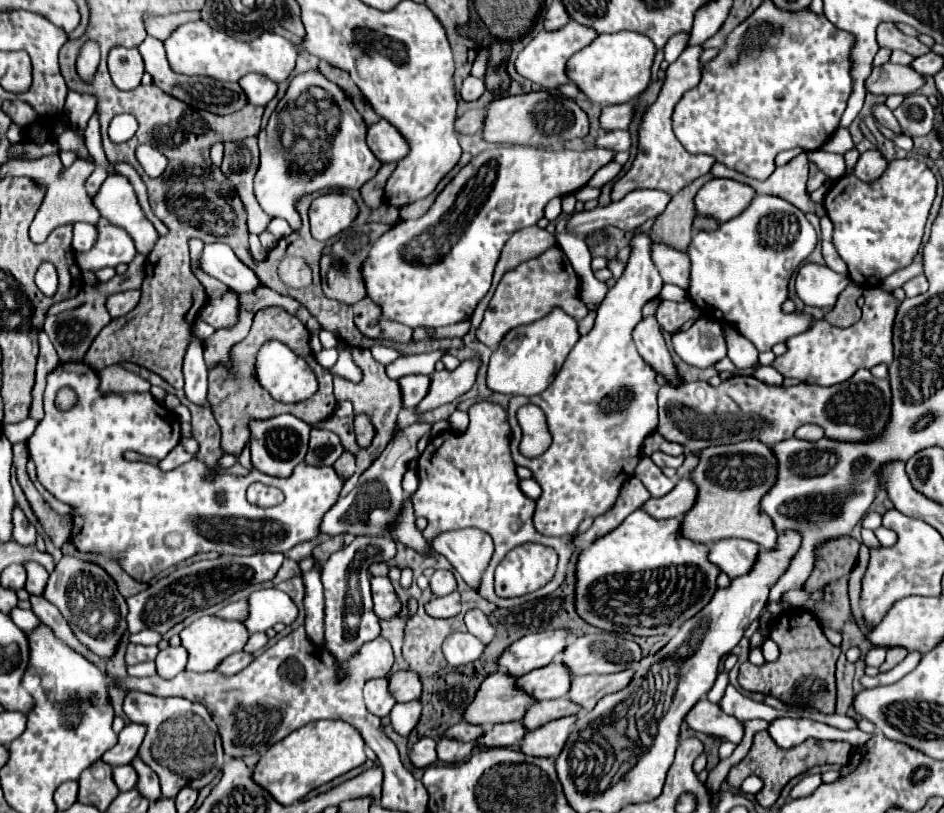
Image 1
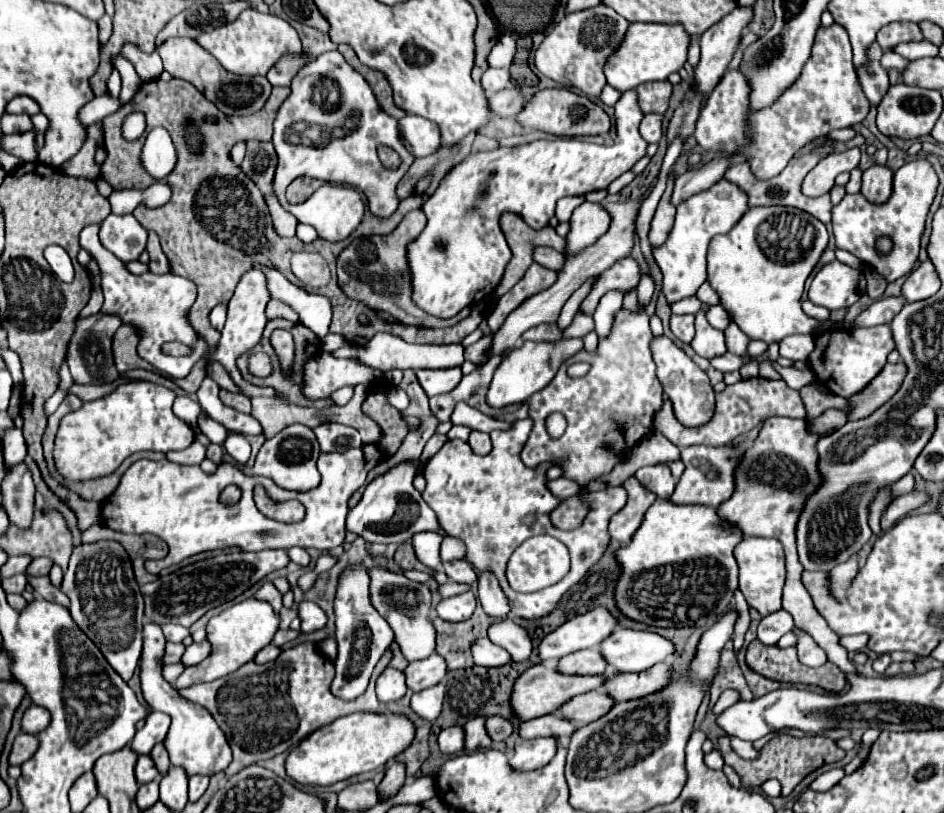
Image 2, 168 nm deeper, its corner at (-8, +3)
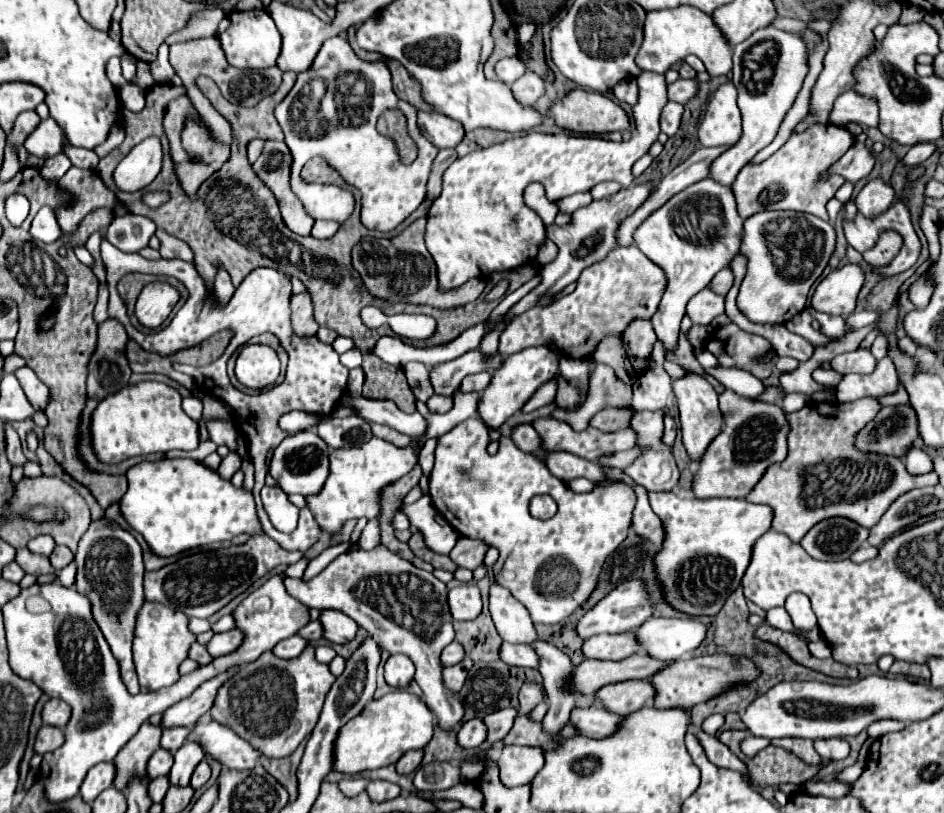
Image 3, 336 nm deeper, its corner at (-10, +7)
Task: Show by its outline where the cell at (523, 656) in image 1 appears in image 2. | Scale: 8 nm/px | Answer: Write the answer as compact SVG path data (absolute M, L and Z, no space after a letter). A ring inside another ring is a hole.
M604 607L576 615L574 619L562 623L552 633L542 637L538 645L538 657L542 661L562 659L564 655L570 655L574 651L598 647L598 643L608 637L614 625L616 619Z

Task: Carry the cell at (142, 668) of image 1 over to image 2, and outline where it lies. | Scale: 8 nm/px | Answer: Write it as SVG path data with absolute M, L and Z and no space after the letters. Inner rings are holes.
M164 665L162 667L162 677L168 681L168 683L172 683L174 685L174 681L178 679L178 675L184 671L184 665Z

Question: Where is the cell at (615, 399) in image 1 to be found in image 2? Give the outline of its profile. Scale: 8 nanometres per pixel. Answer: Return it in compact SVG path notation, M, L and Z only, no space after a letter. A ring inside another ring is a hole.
M638 303L638 311L628 311L628 309L620 309L614 317L614 323L612 323L612 331L610 335L606 337L600 337L598 339L598 347L596 351L578 351L574 357L570 357L570 361L566 361L566 365L562 365L562 369L558 371L558 377L554 377L554 381L542 389L542 393L534 393L534 397L530 399L530 405L528 405L528 417L534 421L534 427L530 431L530 437L522 449L522 461L528 467L536 467L540 463L550 461L554 465L558 465L562 469L562 477L570 479L570 481L576 481L580 491L568 499L564 499L552 513L550 513L550 521L558 527L558 529L566 529L566 531L572 531L572 529L578 529L582 525L582 521L586 519L586 513L590 511L590 505L588 501L584 501L584 497L590 493L588 491L588 485L592 481L596 481L598 477L602 475L608 475L618 463L622 463L624 455L638 443L642 441L642 437L646 437L652 427L654 427L654 417L658 413L658 409L662 407L664 403L664 397L662 397L662 385L660 381L656 379L656 365L652 361L652 353L650 353L650 339L652 339L652 331L650 331L650 325L648 325L648 315L646 315L646 309L642 303ZM576 361L586 361L590 365L590 371L584 375L584 377L578 377L578 379L572 379L566 375L566 369L576 363ZM548 413L564 413L566 421L568 421L568 427L566 427L566 433L560 437L560 439L550 439L548 433L546 433L546 427L544 427L544 419Z

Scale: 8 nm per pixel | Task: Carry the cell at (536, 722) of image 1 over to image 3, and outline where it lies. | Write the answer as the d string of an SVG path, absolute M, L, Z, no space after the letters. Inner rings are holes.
M648 679L612 683L596 693L596 697L600 697L600 703L606 709L612 709L612 713L620 713L624 717L640 711L646 703L654 699L654 695L656 689Z

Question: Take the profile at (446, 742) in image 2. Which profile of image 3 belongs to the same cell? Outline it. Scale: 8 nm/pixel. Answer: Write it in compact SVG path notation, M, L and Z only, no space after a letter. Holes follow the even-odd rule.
M470 719L462 725L458 733L458 743L462 747L480 747L488 737L488 727L484 725L482 719Z

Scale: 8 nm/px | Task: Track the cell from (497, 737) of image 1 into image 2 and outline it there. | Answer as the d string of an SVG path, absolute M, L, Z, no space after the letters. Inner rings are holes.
M544 715L530 721L522 721L518 725L518 735L522 739L534 739L534 737L560 737L564 741L570 739L570 733L578 729L578 725L572 725L570 721L562 719L560 715Z

